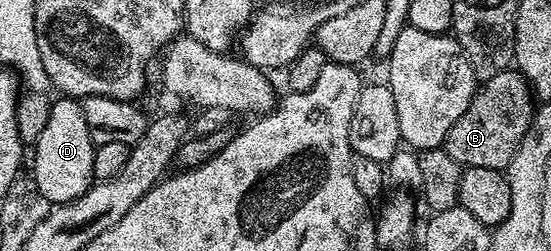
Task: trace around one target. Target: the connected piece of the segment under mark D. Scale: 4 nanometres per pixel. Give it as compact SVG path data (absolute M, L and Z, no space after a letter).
M61 97L51 109L47 125L38 141L32 144L33 151L33 183L32 186L51 205L75 201L87 189L93 186L93 149L94 141L87 129L87 121L83 121L83 113L78 100L72 97Z

